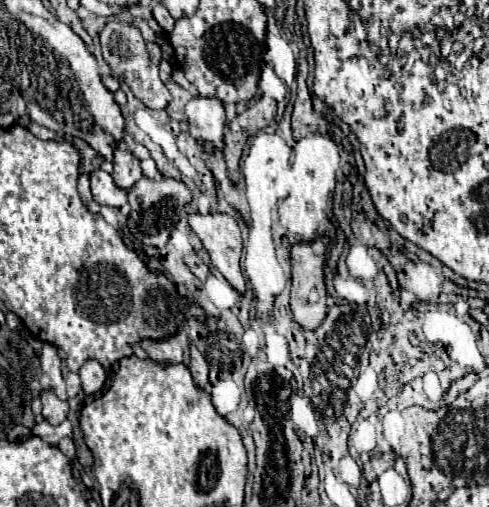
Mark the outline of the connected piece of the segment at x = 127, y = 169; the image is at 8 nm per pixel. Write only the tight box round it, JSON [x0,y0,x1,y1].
[111,148,143,190]

